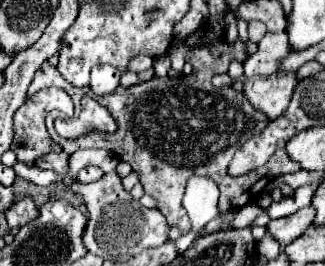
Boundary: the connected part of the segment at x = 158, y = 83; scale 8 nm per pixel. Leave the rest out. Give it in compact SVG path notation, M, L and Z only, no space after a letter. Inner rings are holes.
M206 27L200 37L188 37L186 41L190 41L188 53L192 53L194 77L152 77L146 83L132 85L128 89L118 87L110 95L96 97L96 101L100 105L106 105L110 115L116 119L116 133L90 131L86 135L80 135L78 139L64 139L54 129L54 120L58 116L53 114L50 119L45 120L50 137L68 155L86 147L102 147L118 155L122 161L130 163L132 169L140 173L140 183L144 185L144 191L158 201L158 209L166 217L168 225L178 227L182 235L190 233L192 229L188 223L188 215L182 207L184 187L192 175L208 177L218 185L218 209L224 213L230 207L242 207L250 203L252 197L258 197L274 177L300 171L300 165L290 161L284 149L280 149L276 153L276 175L272 177L264 177L256 171L242 177L230 177L226 173L226 167L232 161L232 155L236 153L240 143L260 133L268 125L268 119L260 111L254 111L254 107L246 101L242 93L234 91L232 87L214 87L210 79L218 73L226 73L232 61L244 63L252 53L256 53L258 45L252 41L244 43L240 39L230 45L226 41L226 35L218 37Z

